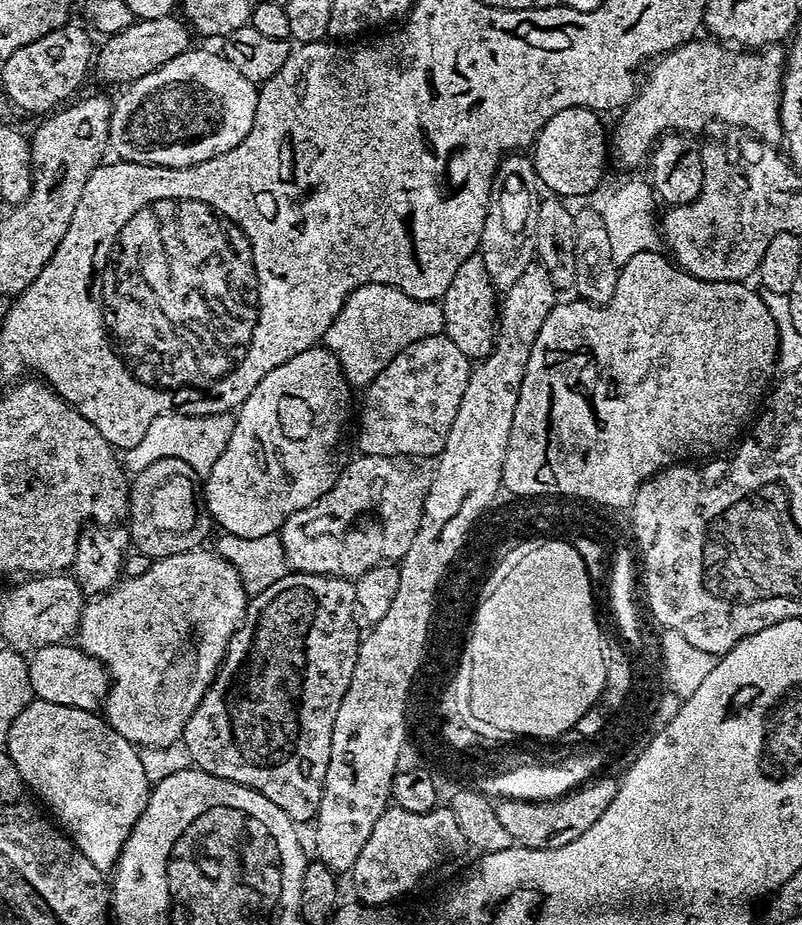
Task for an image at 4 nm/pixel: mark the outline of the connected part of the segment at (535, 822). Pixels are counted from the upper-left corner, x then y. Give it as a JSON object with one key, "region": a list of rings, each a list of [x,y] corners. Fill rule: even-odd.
{"region":[[[604,775],[588,779],[580,787],[552,800],[497,799],[495,806],[498,819],[509,832],[513,845],[522,848],[557,848],[566,846],[566,842],[574,842],[578,834],[586,834],[586,830],[590,830],[590,826],[602,818],[610,802],[614,802],[617,777]]]}

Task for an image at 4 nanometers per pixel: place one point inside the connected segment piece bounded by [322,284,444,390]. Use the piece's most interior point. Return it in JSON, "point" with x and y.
{"point":[376,322]}

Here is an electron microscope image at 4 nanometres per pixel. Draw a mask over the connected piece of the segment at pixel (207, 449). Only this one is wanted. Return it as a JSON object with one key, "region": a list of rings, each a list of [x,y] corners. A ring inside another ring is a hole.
{"region":[[[220,411],[213,416],[184,416],[180,412],[164,412],[150,422],[138,446],[123,449],[122,460],[129,469],[139,470],[150,466],[150,462],[158,462],[158,458],[182,458],[182,462],[189,464],[197,477],[204,478],[222,450],[226,450],[226,442],[230,442],[235,425],[236,418],[232,412]]]}

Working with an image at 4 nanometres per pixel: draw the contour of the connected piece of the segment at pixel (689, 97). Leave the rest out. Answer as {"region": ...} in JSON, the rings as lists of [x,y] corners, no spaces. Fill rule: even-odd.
{"region":[[[689,38],[684,41],[683,44],[678,45],[677,48],[664,53],[663,56],[659,57],[651,65],[652,69],[648,72],[648,77],[642,80],[639,85],[638,91],[633,95],[632,99],[628,101],[626,107],[619,113],[620,121],[616,124],[616,133],[611,133],[610,136],[610,148],[616,151],[616,156],[625,164],[628,168],[636,168],[647,161],[655,143],[660,139],[661,136],[668,134],[693,134],[692,132],[700,132],[704,127],[707,126],[711,120],[721,120],[724,124],[741,124],[745,128],[745,133],[751,134],[753,137],[759,138],[764,142],[772,142],[781,135],[780,130],[780,85],[784,79],[784,66],[786,63],[786,52],[785,49],[781,47],[779,43],[775,44],[765,44],[763,48],[759,50],[736,50],[733,51],[731,47],[725,46],[721,41],[715,38]]]}

